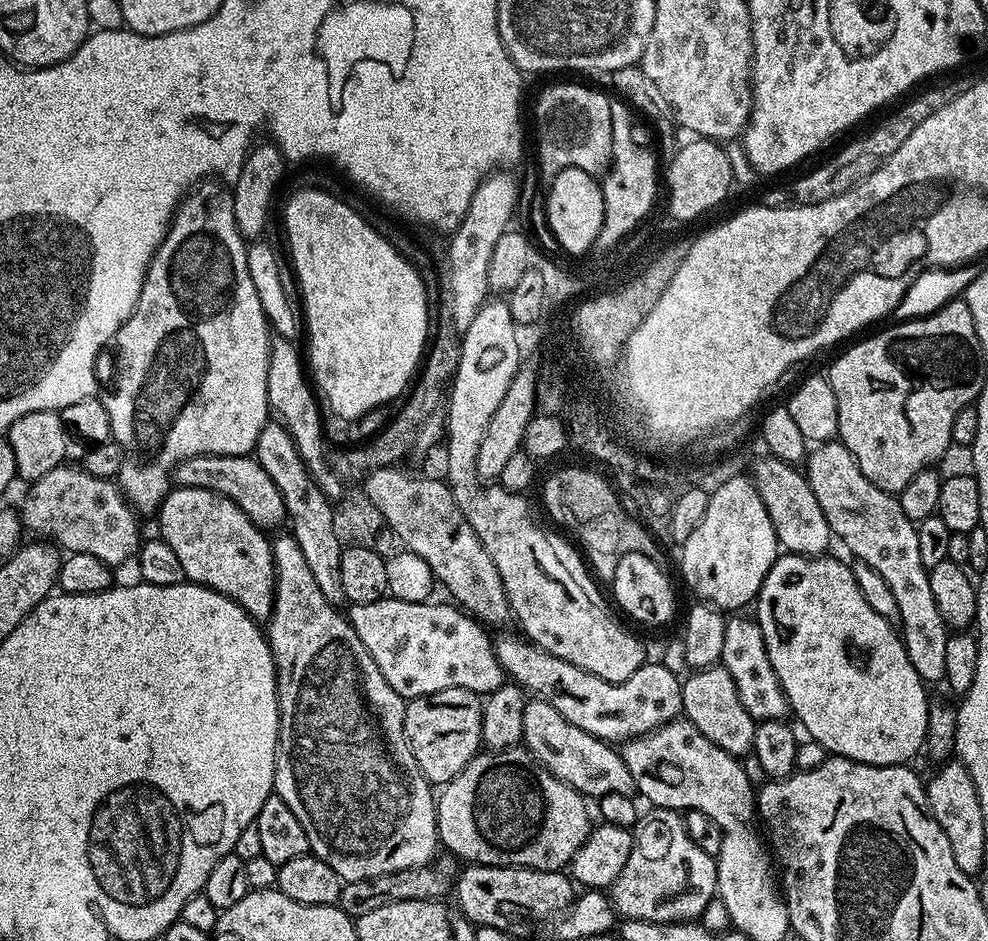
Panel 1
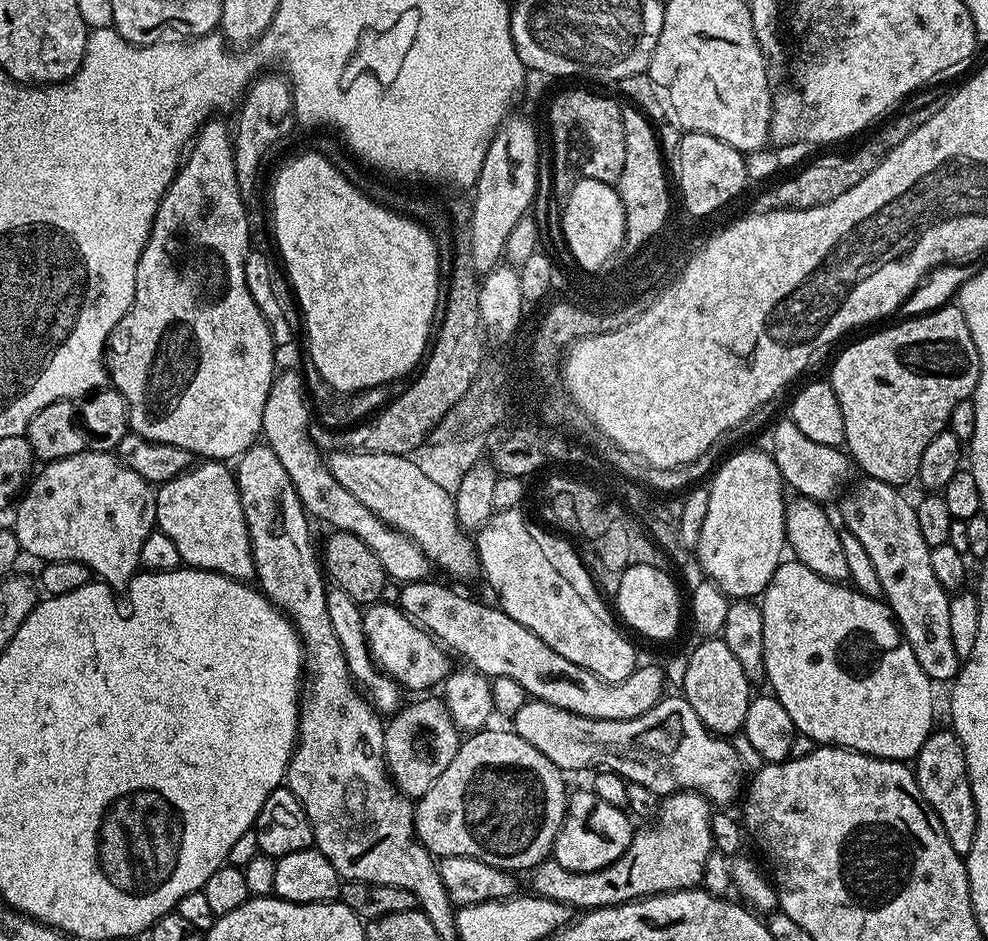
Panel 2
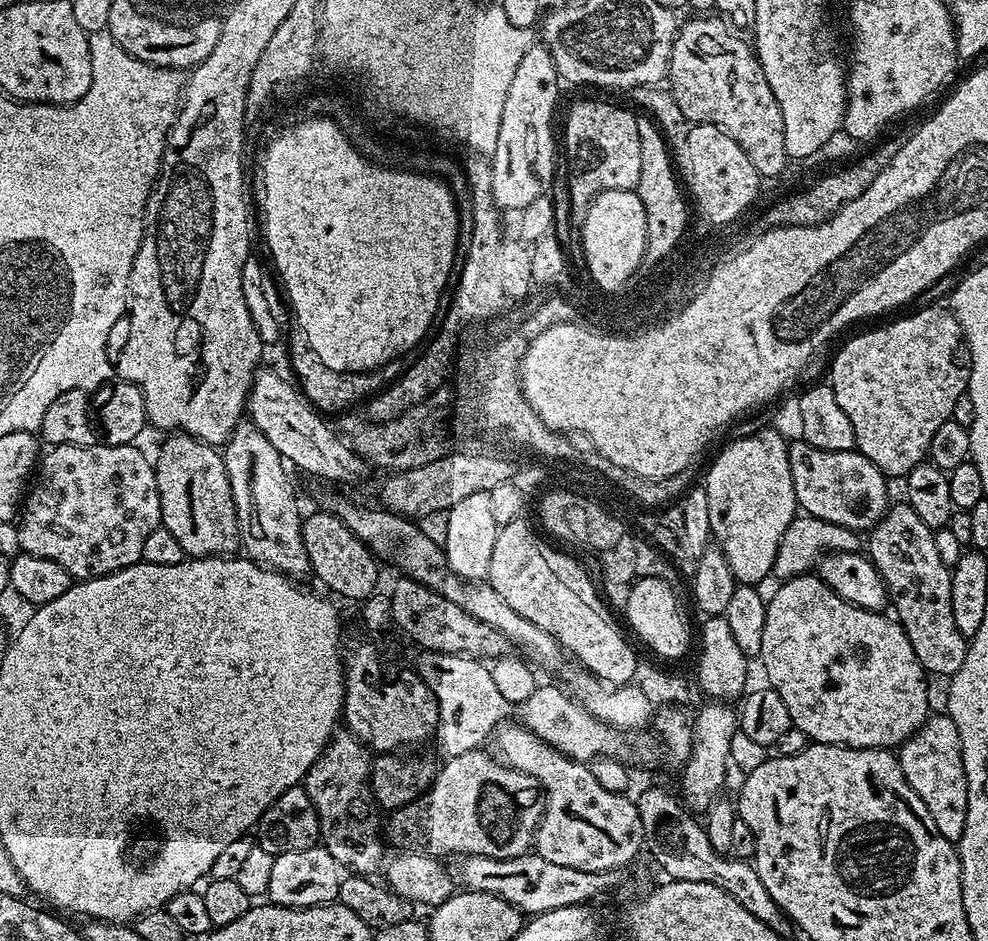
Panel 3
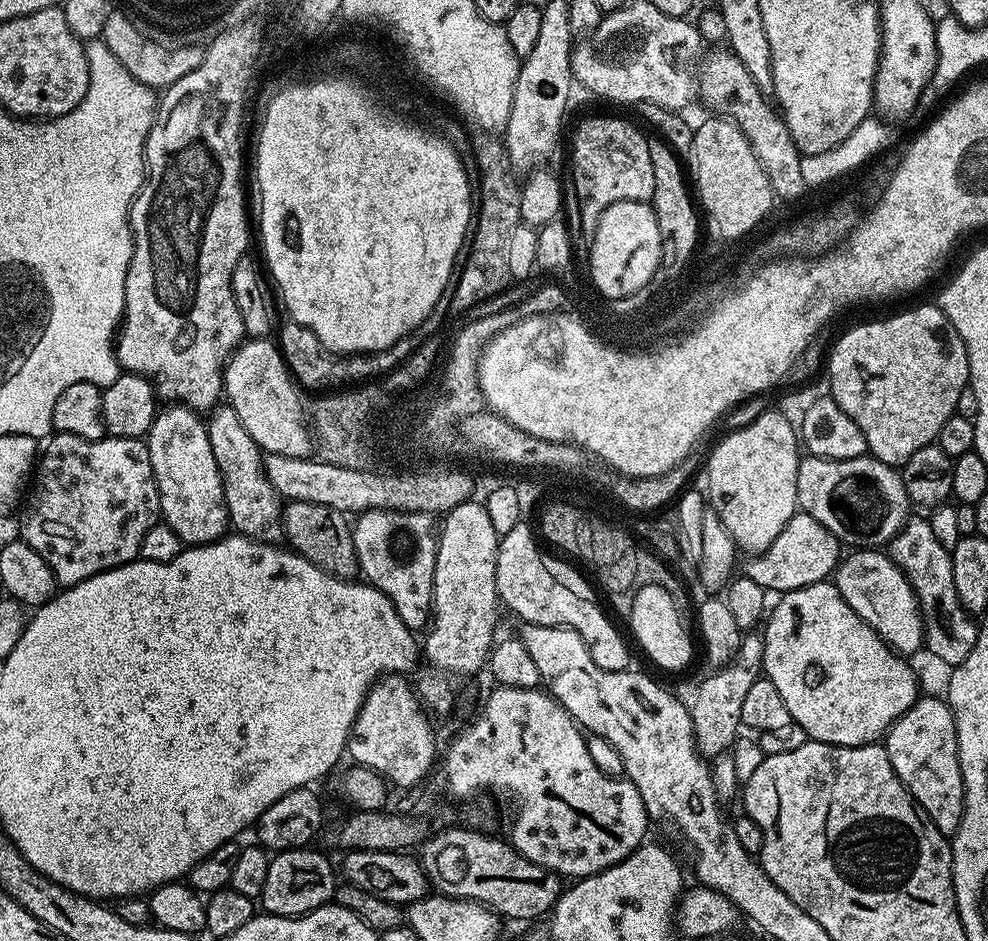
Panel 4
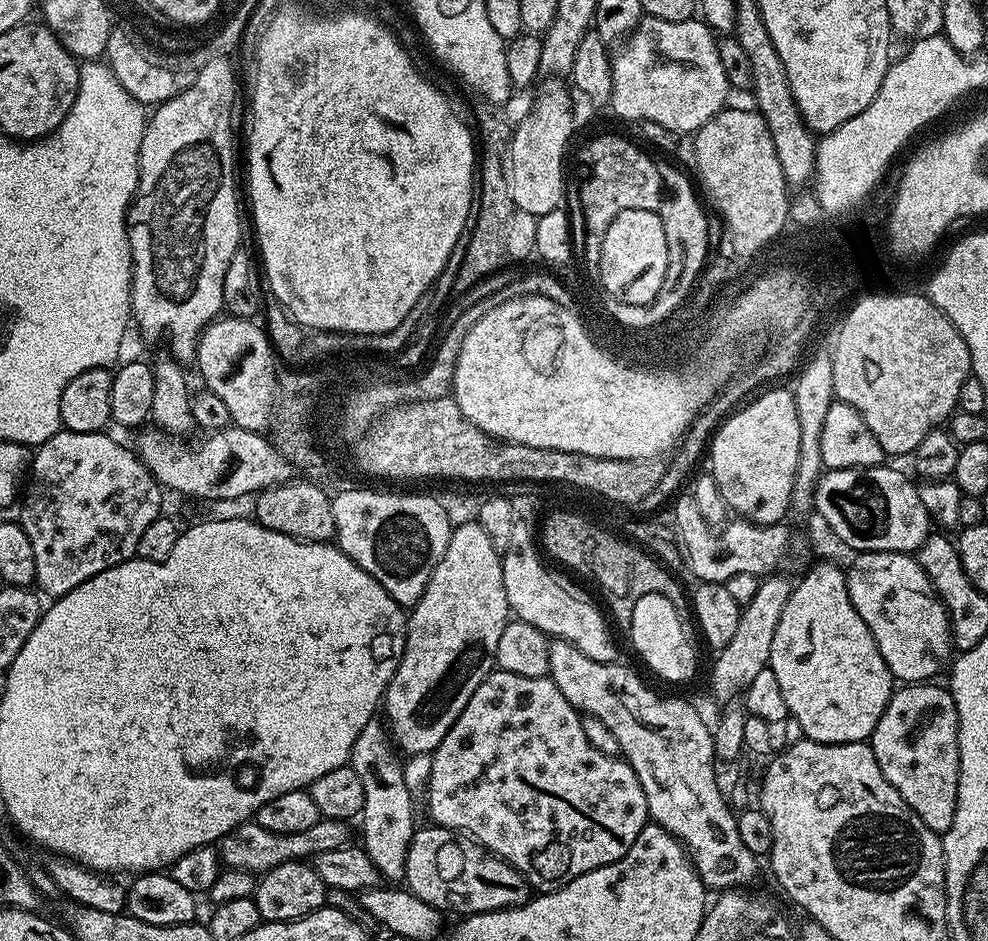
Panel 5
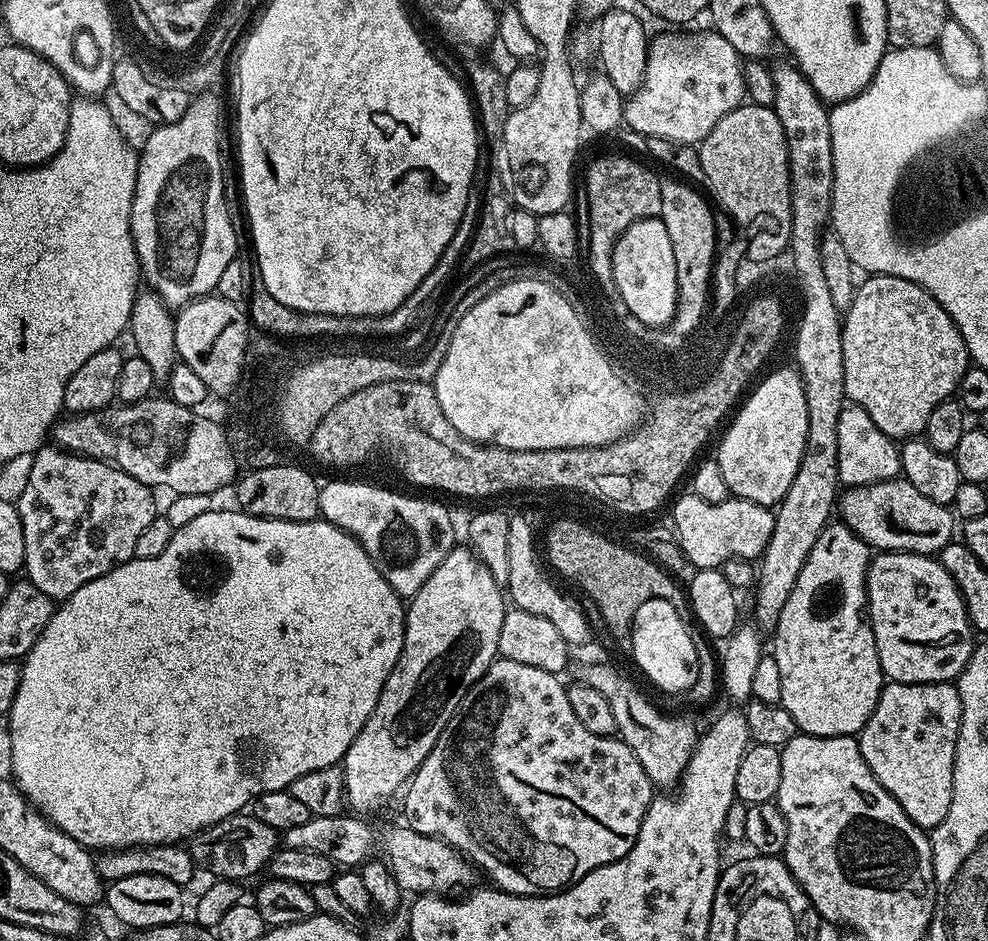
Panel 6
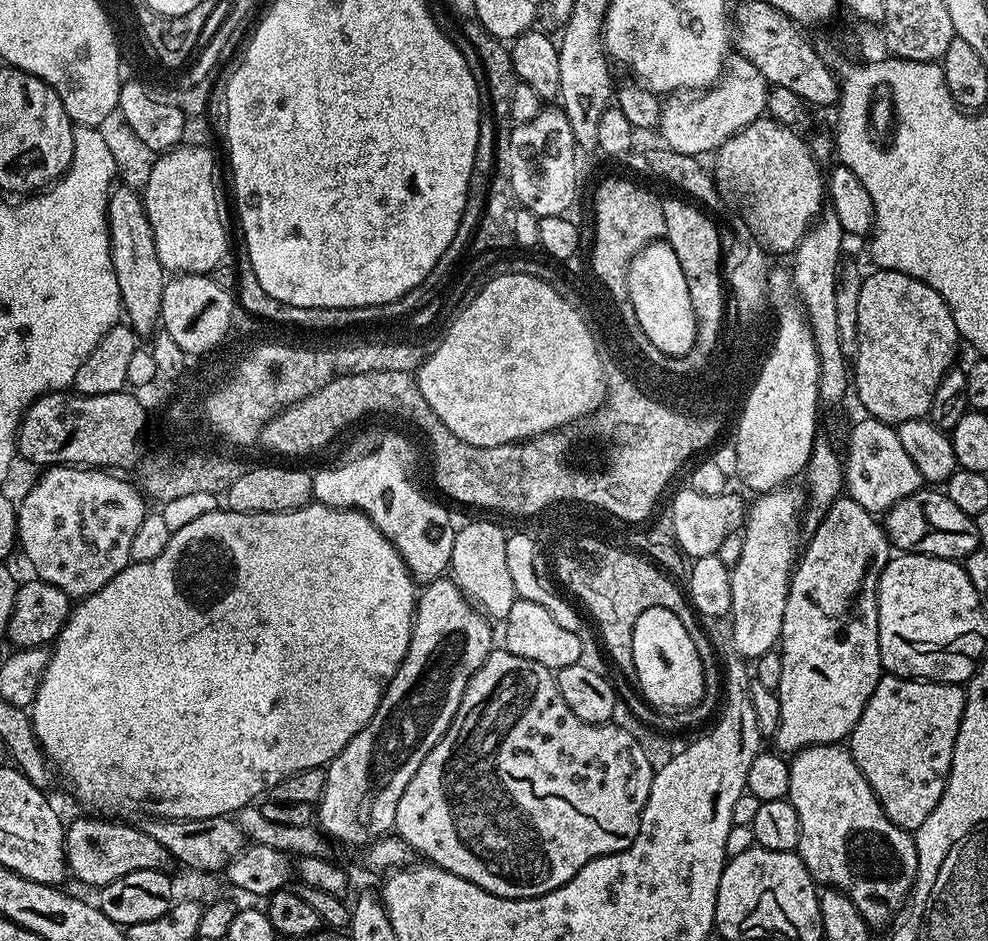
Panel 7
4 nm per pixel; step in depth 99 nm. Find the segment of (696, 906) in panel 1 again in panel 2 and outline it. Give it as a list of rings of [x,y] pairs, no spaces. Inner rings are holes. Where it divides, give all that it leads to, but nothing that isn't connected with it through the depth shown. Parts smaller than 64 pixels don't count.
[[[682,791],[665,795],[659,801],[658,811],[651,822],[645,828],[637,827],[632,833],[632,841],[628,849],[622,854],[622,858],[618,858],[614,862],[610,862],[610,866],[606,866],[602,870],[594,870],[593,872],[575,872],[574,870],[566,870],[566,866],[562,866],[556,859],[549,858],[544,860],[538,866],[534,866],[527,873],[528,884],[533,893],[542,899],[552,899],[554,902],[570,905],[575,910],[587,910],[589,908],[605,908],[606,906],[614,906],[615,904],[629,904],[631,900],[644,900],[647,896],[657,896],[663,892],[681,892],[687,888],[695,888],[703,881],[704,867],[710,858],[710,854],[714,851],[712,842],[712,831],[710,830],[710,822],[712,821],[713,805],[709,799],[700,792]]]

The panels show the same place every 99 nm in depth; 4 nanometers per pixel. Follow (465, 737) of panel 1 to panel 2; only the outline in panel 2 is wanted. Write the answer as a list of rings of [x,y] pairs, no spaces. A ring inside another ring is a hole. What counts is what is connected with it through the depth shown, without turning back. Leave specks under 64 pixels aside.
[[[443,699],[416,700],[401,707],[384,726],[384,756],[396,787],[409,798],[423,798],[438,782],[442,770],[454,762],[461,739],[462,733]]]

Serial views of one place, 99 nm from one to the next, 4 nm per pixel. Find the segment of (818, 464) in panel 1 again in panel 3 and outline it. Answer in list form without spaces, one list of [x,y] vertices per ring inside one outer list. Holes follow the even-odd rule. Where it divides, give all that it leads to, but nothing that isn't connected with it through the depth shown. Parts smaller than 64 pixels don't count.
[[[906,502],[893,503],[885,512],[884,517],[872,527],[866,536],[866,555],[871,560],[872,565],[878,570],[878,574],[883,578],[884,584],[888,588],[888,598],[891,607],[896,607],[894,611],[895,619],[904,628],[904,633],[910,638],[910,646],[914,646],[914,654],[918,658],[920,665],[924,667],[925,673],[936,676],[944,676],[943,678],[950,678],[958,670],[958,666],[962,666],[962,662],[966,658],[966,650],[968,649],[968,640],[958,630],[958,626],[954,626],[954,614],[950,611],[950,582],[952,581],[952,573],[950,566],[946,562],[942,562],[942,558],[938,554],[938,546],[936,545],[935,531],[926,526],[926,522],[922,522],[922,518],[918,518],[918,514],[914,514],[914,510]]]

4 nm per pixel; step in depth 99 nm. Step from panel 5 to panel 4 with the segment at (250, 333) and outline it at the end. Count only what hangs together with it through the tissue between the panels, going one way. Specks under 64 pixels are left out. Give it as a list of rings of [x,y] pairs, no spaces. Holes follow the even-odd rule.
[[[245,339],[229,355],[223,373],[223,395],[261,452],[290,458],[313,455],[314,441],[305,417],[305,405],[300,402],[301,389],[284,365],[279,347],[271,339]]]

